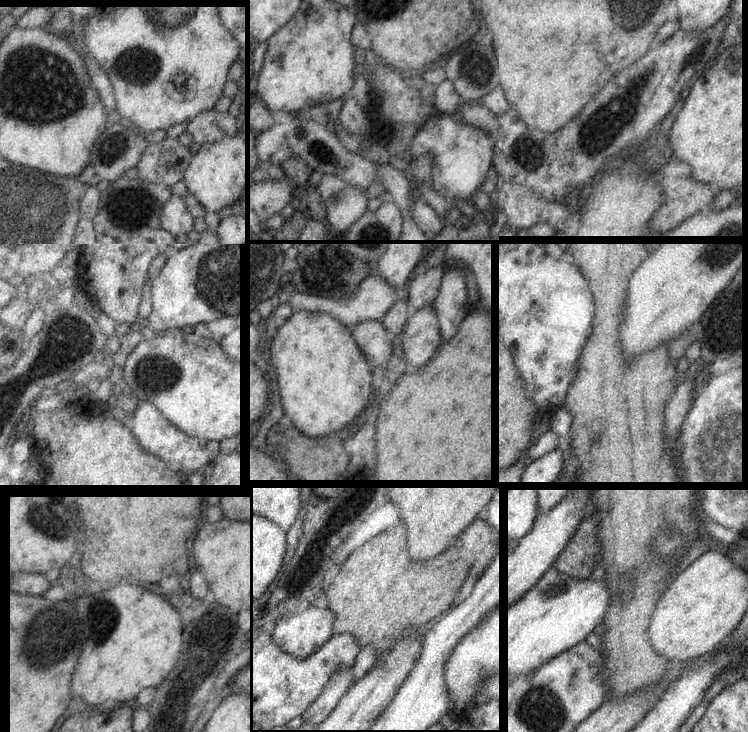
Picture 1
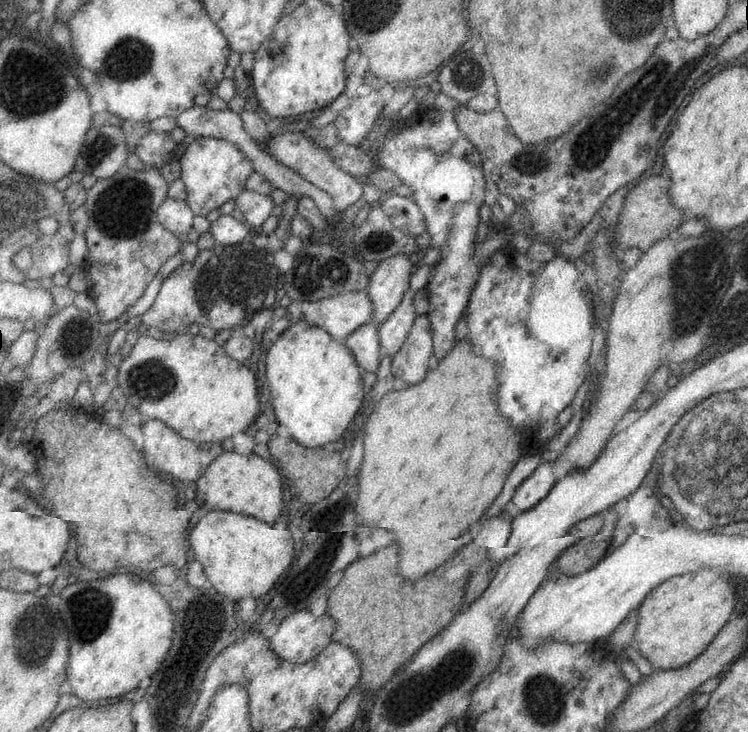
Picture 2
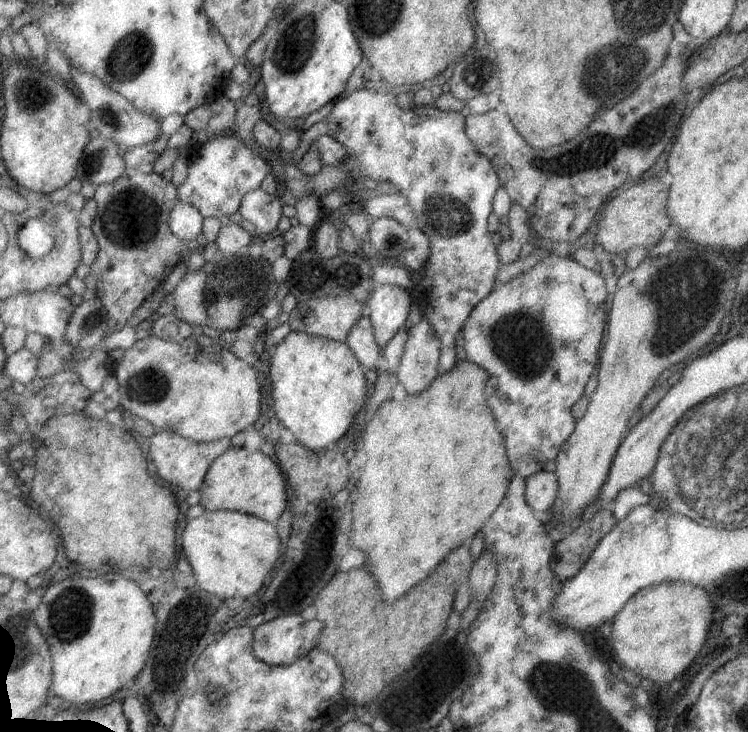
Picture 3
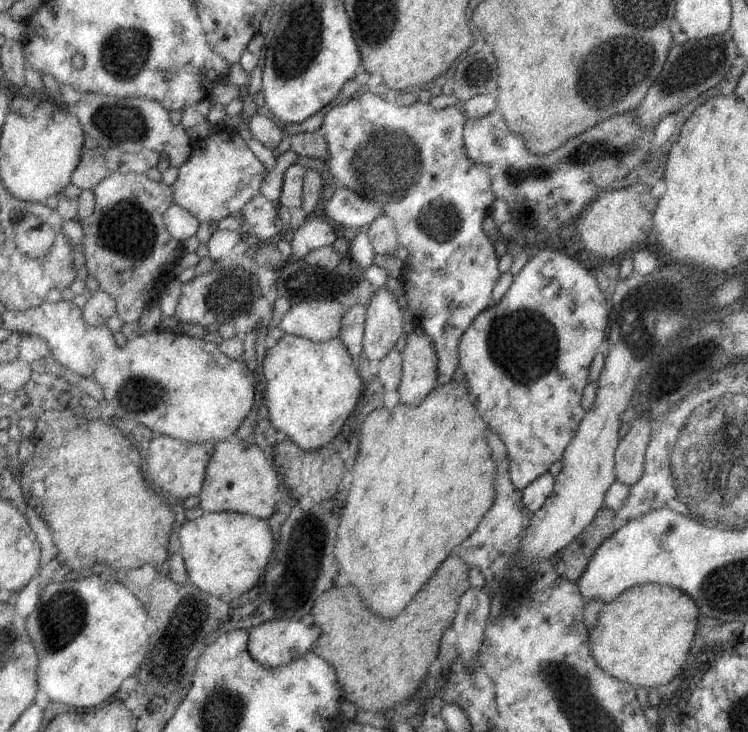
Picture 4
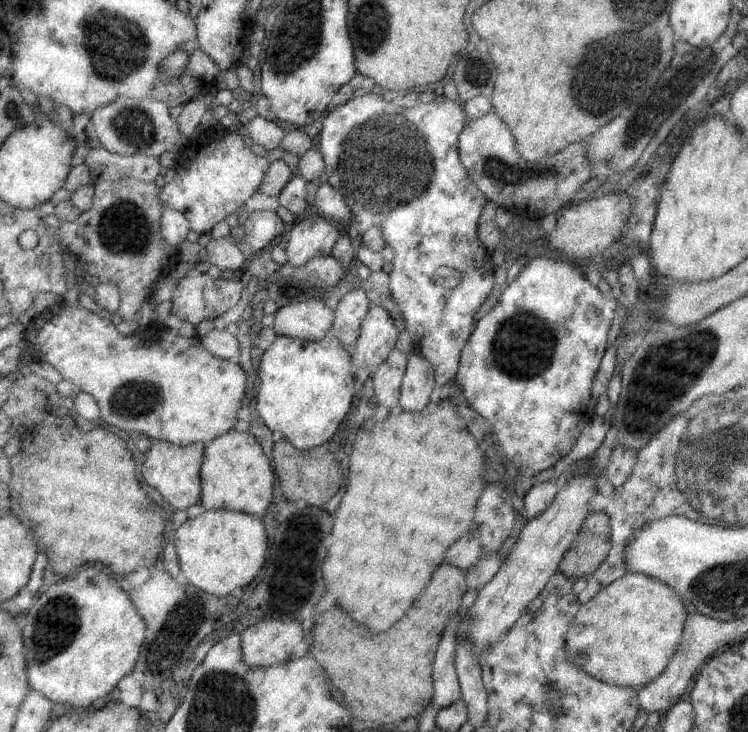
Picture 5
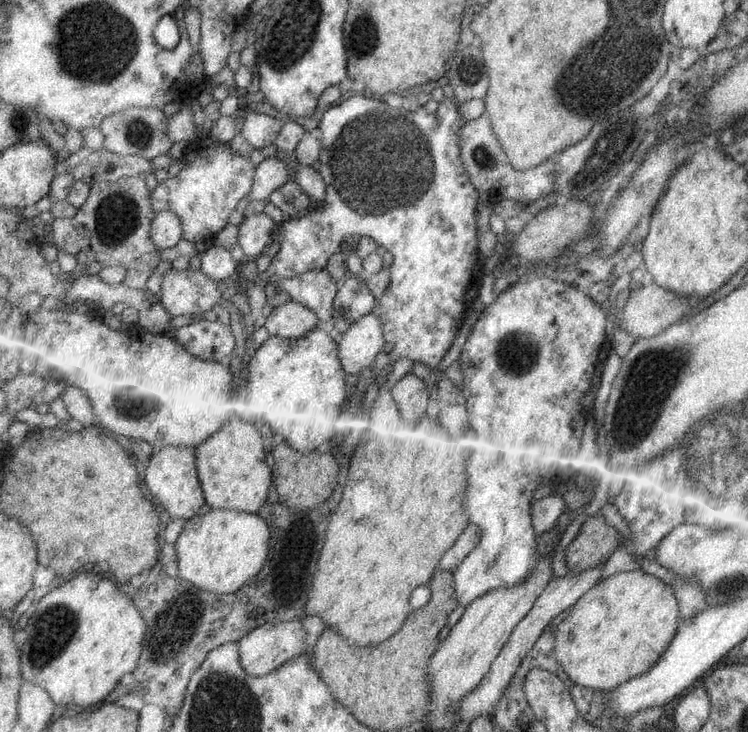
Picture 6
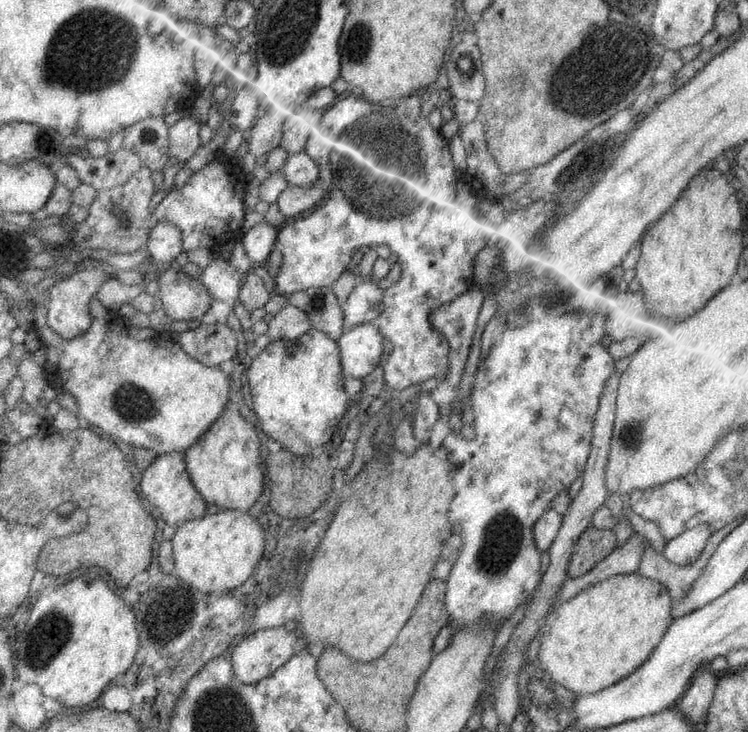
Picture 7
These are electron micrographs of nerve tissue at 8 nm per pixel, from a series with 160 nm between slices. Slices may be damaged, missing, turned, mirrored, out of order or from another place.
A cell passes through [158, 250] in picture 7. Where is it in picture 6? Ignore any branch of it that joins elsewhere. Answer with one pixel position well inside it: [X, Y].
[166, 231]

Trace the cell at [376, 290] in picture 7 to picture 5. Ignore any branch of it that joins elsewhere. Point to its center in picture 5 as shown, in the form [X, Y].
[353, 308]

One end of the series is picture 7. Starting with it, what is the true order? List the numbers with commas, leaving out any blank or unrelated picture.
7, 6, 5, 4, 3, 2, 1

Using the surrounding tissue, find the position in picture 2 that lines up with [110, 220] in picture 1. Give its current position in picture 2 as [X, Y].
[107, 213]

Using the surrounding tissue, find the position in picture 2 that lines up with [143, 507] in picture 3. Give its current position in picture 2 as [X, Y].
[135, 507]

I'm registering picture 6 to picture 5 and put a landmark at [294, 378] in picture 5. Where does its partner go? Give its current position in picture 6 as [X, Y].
[290, 377]

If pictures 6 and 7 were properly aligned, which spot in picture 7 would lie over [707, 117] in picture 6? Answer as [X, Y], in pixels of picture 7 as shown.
[706, 115]

